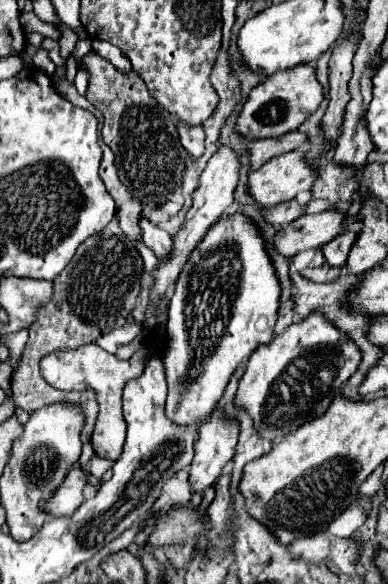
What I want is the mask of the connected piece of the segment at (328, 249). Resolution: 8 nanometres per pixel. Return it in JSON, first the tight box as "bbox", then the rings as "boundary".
{"bbox":[323,232,357,266],"boundary":[[[345,232],[345,234],[339,234],[337,238],[333,238],[331,242],[327,242],[323,246],[323,254],[325,254],[325,260],[329,262],[329,266],[343,266],[355,240],[357,240],[357,232]]]}

